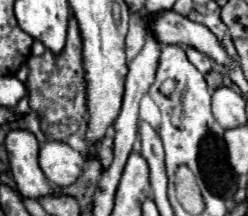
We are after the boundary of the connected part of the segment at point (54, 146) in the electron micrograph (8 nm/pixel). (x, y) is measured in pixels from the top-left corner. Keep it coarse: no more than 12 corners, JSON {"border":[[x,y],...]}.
{"border":[[44,142],[38,160],[60,188],[84,170],[84,156],[66,142]]}

